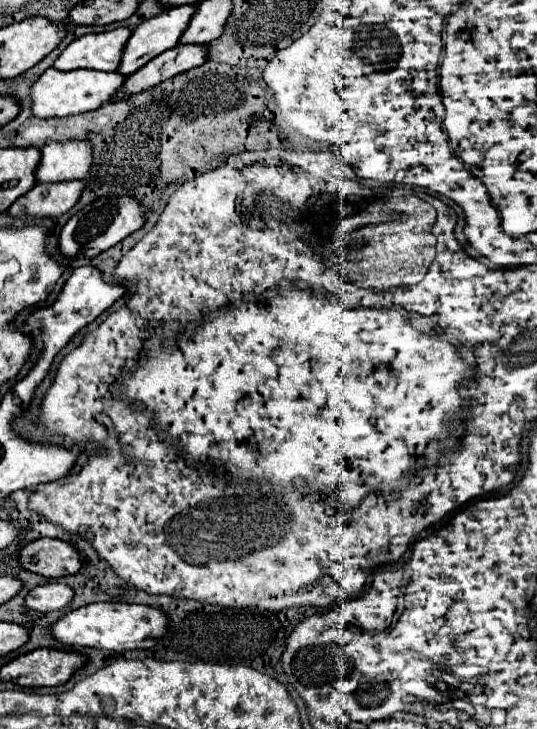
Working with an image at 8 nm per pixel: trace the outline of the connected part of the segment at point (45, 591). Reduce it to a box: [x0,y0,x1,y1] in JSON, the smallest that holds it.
[25,583,73,611]

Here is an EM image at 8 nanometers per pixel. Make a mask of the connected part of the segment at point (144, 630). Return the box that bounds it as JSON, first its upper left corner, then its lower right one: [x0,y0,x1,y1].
[51,603,165,651]

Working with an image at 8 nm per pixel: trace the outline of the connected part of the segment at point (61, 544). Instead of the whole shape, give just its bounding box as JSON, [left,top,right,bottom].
[19,539,81,579]

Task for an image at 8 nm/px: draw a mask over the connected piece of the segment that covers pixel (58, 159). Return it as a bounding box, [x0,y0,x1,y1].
[35,141,91,183]

